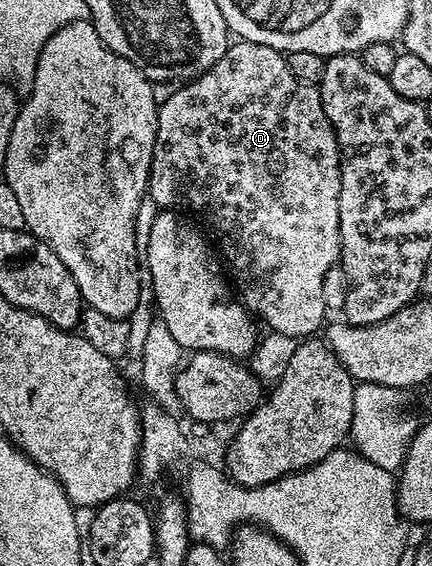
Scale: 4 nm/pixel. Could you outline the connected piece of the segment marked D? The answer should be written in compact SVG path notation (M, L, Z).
M236 40L228 44L225 55L221 55L221 59L217 59L217 63L209 67L209 71L180 84L176 89L179 89L176 93L169 94L165 99L162 98L159 107L157 139L151 160L150 200L155 200L159 204L158 208L163 211L174 210L179 207L175 205L183 205L186 201L191 204L192 211L215 232L216 239L223 244L221 257L226 268L228 265L232 275L235 276L233 285L237 290L238 300L247 308L248 313L254 315L260 322L263 320L270 332L298 339L318 334L325 325L323 313L328 312L325 299L321 295L321 283L325 273L335 267L339 261L339 200L341 199L339 144L333 127L325 115L325 107L321 103L318 88L306 85L304 81L298 81L293 71L289 71L286 56L278 49L265 47L261 43Z

